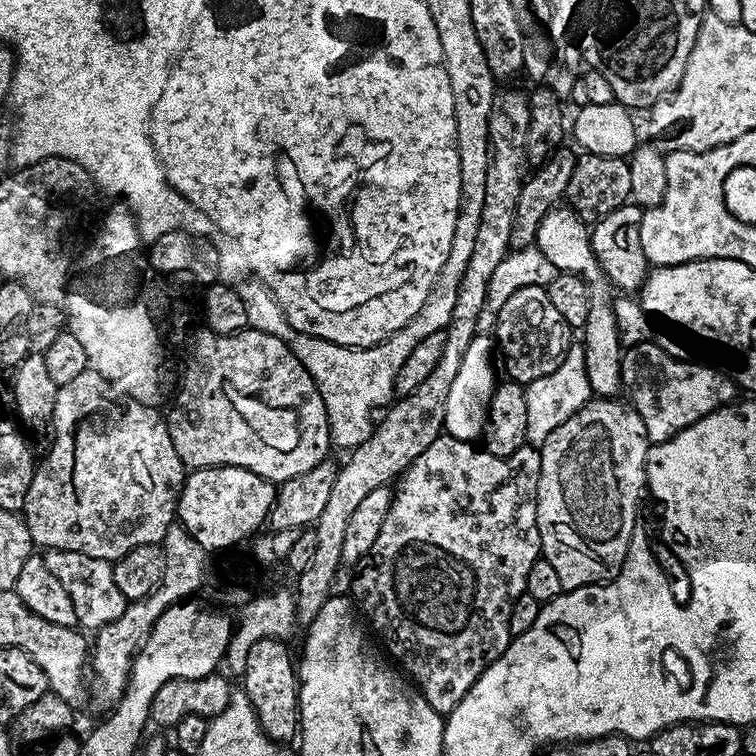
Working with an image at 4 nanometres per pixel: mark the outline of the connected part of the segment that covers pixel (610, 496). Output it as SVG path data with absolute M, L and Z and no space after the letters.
M599 398L589 400L570 418L566 418L566 422L562 422L562 426L558 426L558 430L554 430L550 434L550 438L546 438L546 442L539 445L538 448L540 454L540 481L538 482L538 494L536 495L536 517L538 518L540 551L543 559L548 560L550 566L554 566L554 571L558 573L560 587L564 590L584 588L587 584L602 584L613 580L624 564L628 547L633 544L632 534L638 528L638 524L636 524L636 507L639 504L641 507L642 493L646 488L644 463L646 462L650 441L646 434L646 426L642 426L642 418L636 413L636 409L627 403L624 404L619 404L616 400L599 400Z

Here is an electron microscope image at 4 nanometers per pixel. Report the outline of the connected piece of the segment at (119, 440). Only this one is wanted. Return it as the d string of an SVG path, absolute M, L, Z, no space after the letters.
M89 370L83 376L77 376L71 381L72 393L68 396L68 417L61 422L60 429L58 429L58 424L55 429L56 437L54 437L55 432L51 437L51 440L53 439L52 449L45 454L44 460L42 456L39 461L34 478L30 482L30 494L26 494L22 515L28 523L33 545L40 547L41 544L41 549L44 550L57 548L67 552L86 554L90 558L115 562L121 560L126 554L130 554L130 550L134 550L138 546L160 544L163 541L166 530L177 519L176 507L180 501L180 491L184 488L186 466L178 458L178 450L174 450L174 442L170 438L167 419L163 415L159 416L161 413L157 409L138 402L138 398L134 398L125 388L121 388L111 375L101 372Z

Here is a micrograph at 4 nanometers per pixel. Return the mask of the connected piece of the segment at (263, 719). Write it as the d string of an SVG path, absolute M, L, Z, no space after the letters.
M269 638L254 642L246 654L246 666L242 673L242 691L250 698L250 706L254 708L254 714L265 734L278 744L287 745L295 741L300 727L300 693L298 691L298 668L294 663L294 656L288 653L288 648L283 639Z

